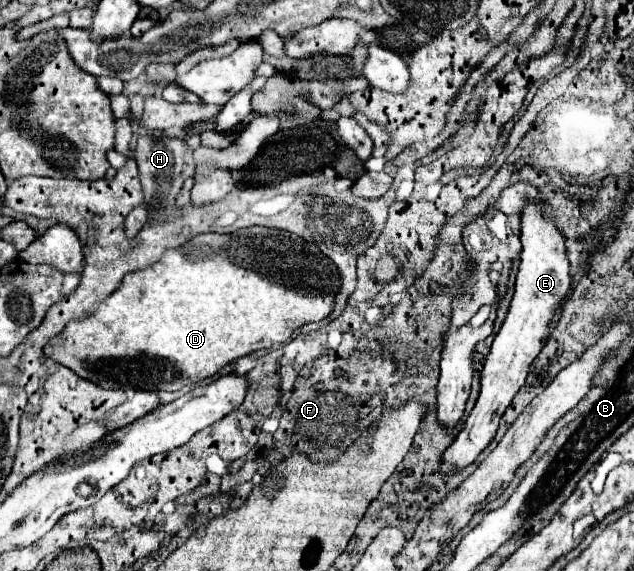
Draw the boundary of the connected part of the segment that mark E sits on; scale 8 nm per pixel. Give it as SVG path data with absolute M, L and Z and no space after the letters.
M529 203L523 211L521 223L523 223L521 225L523 251L521 251L521 267L517 273L515 297L511 301L507 319L501 331L495 335L491 351L485 359L477 403L473 411L467 415L463 429L447 447L447 453L443 453L441 457L441 469L445 475L455 475L467 465L471 465L479 457L479 453L493 441L495 431L499 427L499 419L509 407L511 399L523 387L525 377L529 373L529 365L539 355L541 347L545 345L545 339L549 335L547 327L551 323L555 307L567 295L569 285L571 285L569 261L567 261L563 237L555 225L555 219L547 211L545 215L541 215L539 207L535 207L535 203Z

